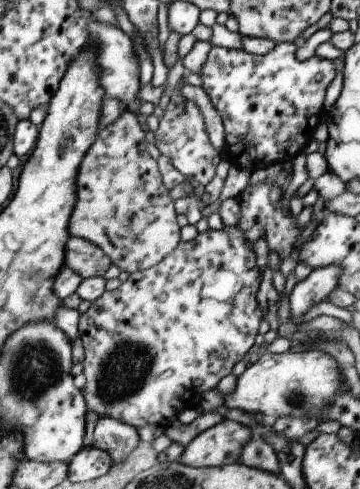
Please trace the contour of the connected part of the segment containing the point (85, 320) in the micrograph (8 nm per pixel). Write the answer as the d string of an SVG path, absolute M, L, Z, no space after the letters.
M234 225L223 226L220 230L208 229L204 233L198 233L192 241L180 242L156 265L143 271L130 273L126 281L117 289L105 291L78 319L78 335L80 335L83 348L81 368L86 381L81 393L86 409L93 411L97 417L110 417L140 429L144 425L161 425L165 421L169 424L176 420L184 409L198 405L205 391L216 388L218 381L231 374L232 367L239 361L246 360L248 356L248 350L254 344L254 338L258 334L258 326L263 317L256 302L256 292L260 281L261 273L256 267L253 247L250 247L250 243L246 243L242 231L236 229Z

